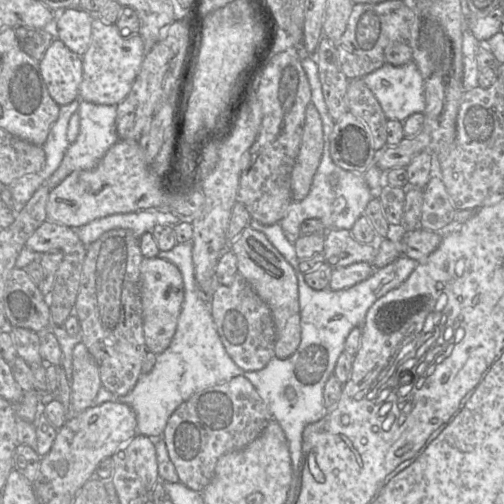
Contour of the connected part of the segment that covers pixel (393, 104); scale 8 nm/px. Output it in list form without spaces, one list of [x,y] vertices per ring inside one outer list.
[[[414,61],[402,66],[385,63],[361,78],[379,102],[387,120],[403,122],[414,113],[423,113],[426,107],[424,82]]]

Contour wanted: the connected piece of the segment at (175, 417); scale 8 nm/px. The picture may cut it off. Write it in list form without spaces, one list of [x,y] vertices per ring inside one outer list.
[[[236,376],[228,382],[195,393],[171,414],[162,435],[178,474],[178,482],[201,492],[212,480],[219,458],[230,451],[246,447],[262,433],[271,420],[272,414],[267,405],[245,376]]]

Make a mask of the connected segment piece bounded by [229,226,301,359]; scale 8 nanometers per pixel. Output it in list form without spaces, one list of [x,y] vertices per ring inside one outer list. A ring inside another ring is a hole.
[[[245,227],[229,245],[236,255],[238,273],[253,287],[269,306],[276,328],[275,357],[285,359],[293,355],[301,341],[298,280],[293,267],[267,239],[264,233]]]

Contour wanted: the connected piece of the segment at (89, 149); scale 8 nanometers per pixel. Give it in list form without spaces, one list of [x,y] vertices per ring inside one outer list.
[[[82,100],[77,113],[80,117],[80,129],[76,140],[70,143],[59,167],[44,182],[53,189],[75,170],[93,169],[119,137],[116,132],[117,105],[95,104]]]

